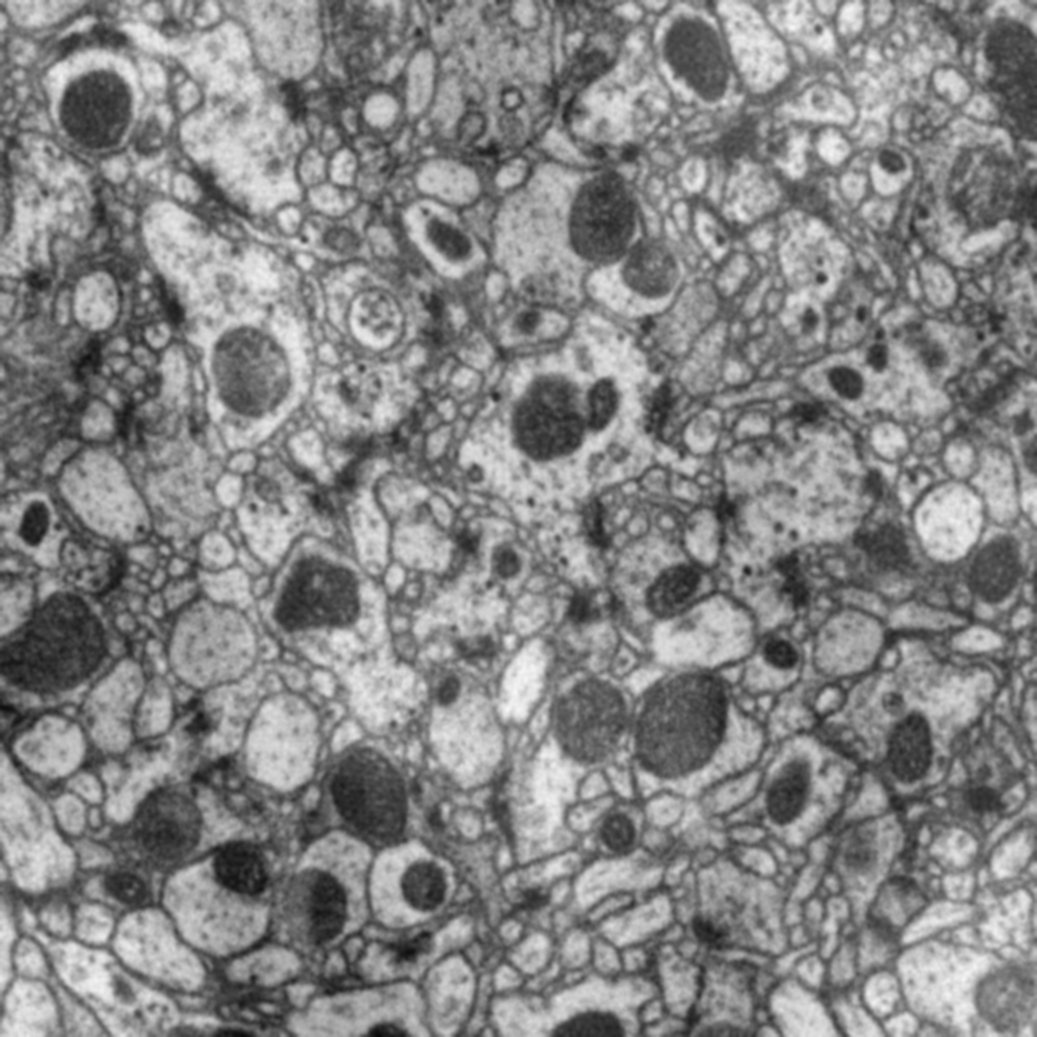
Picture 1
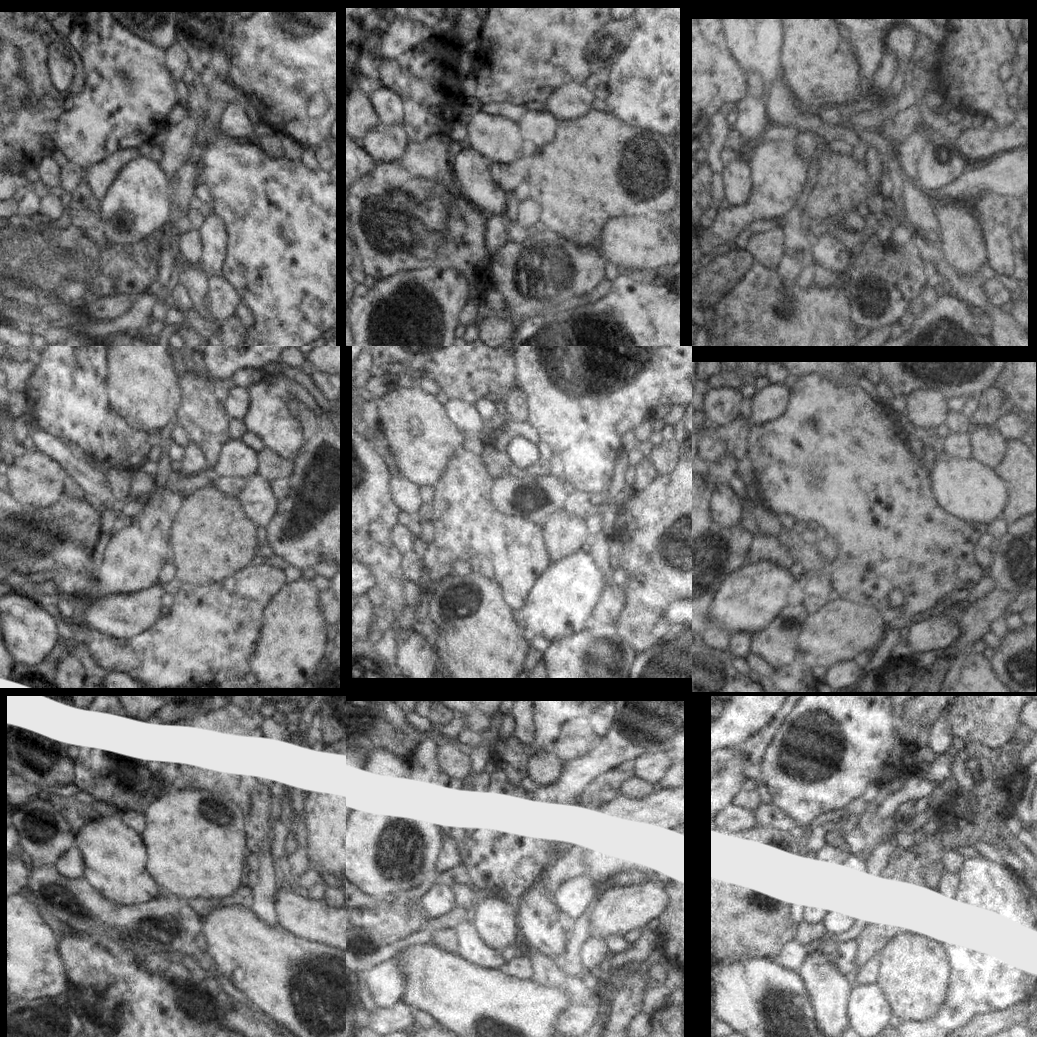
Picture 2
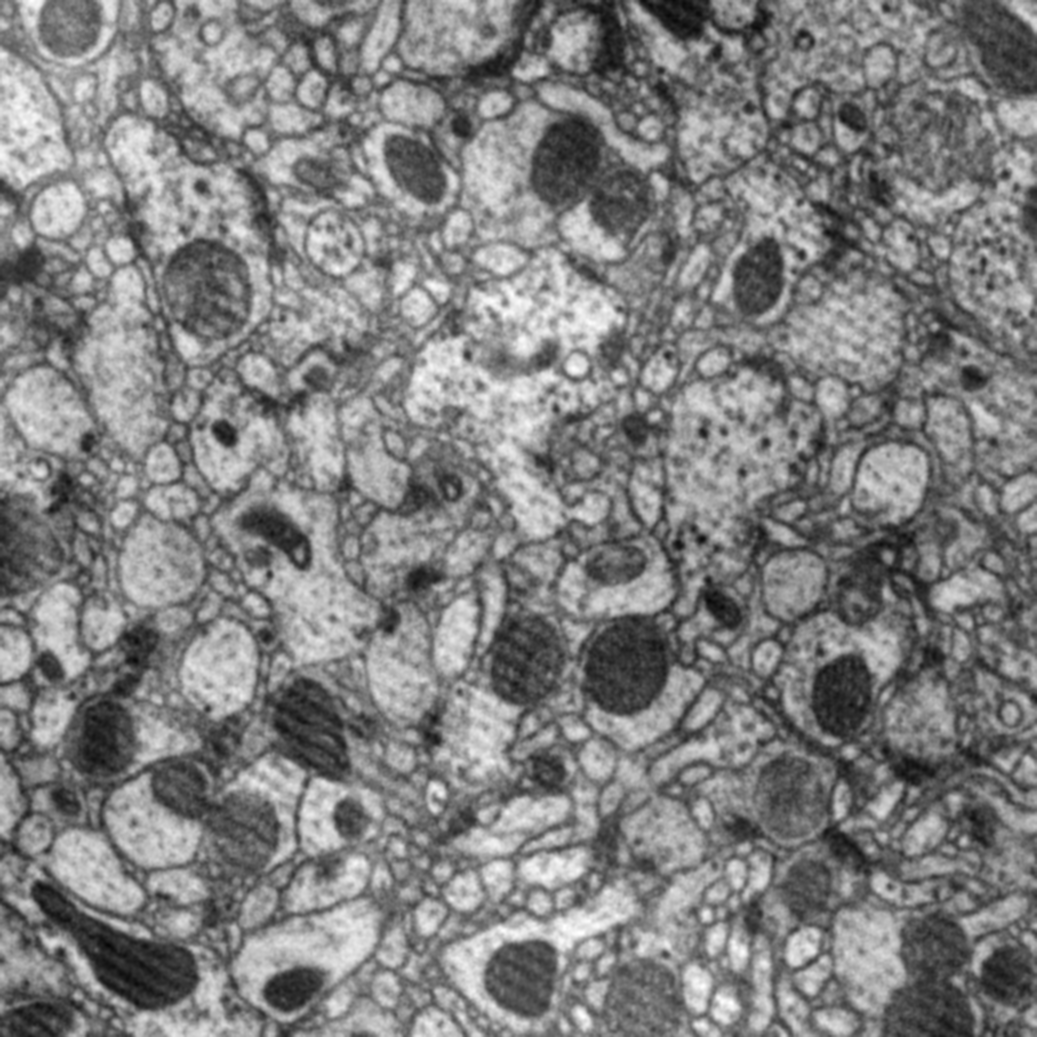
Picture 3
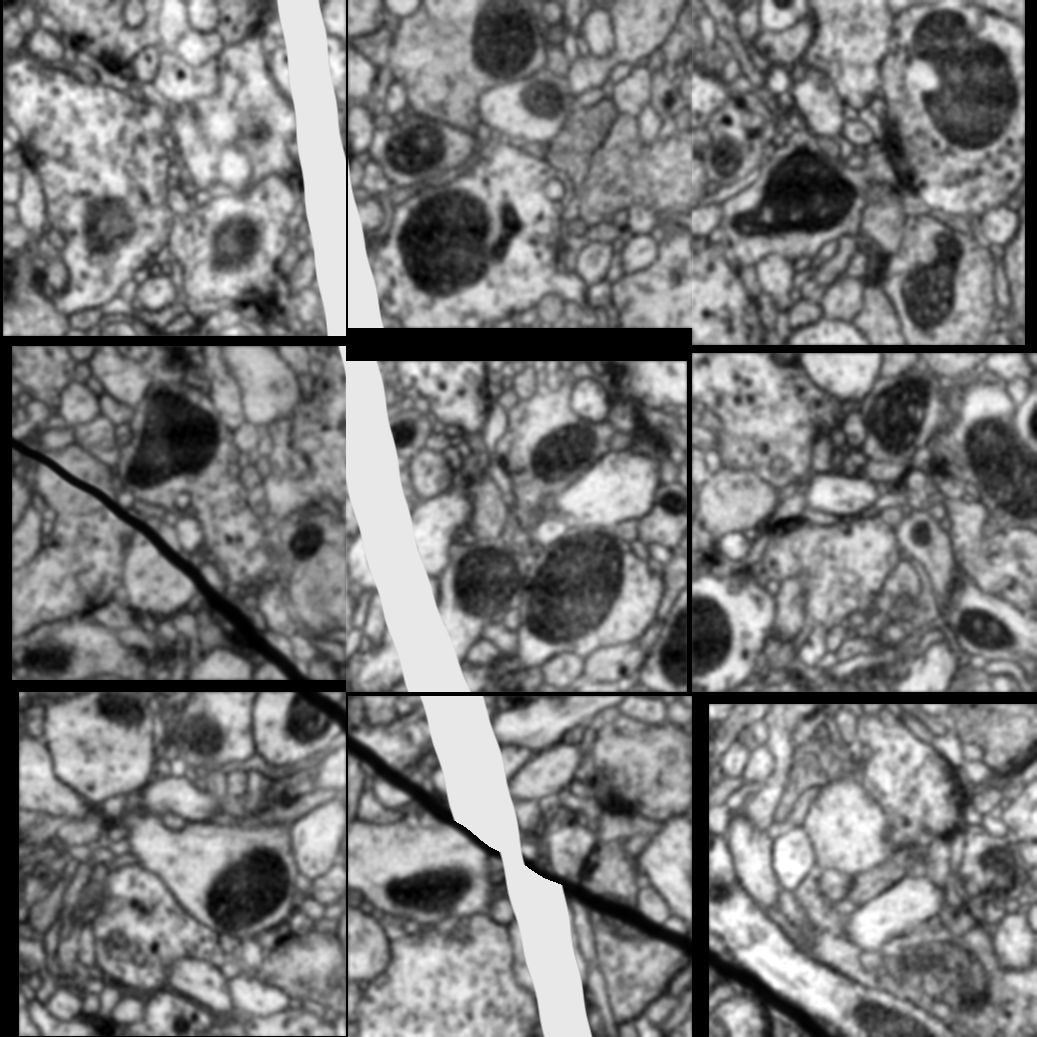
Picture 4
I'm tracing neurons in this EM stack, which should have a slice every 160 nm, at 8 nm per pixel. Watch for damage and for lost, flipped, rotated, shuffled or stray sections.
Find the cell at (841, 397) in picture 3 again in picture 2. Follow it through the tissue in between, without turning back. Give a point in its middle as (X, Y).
(927, 409)

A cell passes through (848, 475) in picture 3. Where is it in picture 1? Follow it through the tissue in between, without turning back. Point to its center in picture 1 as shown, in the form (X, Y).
(912, 485)

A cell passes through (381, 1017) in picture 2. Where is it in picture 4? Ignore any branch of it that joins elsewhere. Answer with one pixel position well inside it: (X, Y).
(329, 889)

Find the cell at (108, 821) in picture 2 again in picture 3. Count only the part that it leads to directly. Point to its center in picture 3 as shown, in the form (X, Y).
(84, 860)

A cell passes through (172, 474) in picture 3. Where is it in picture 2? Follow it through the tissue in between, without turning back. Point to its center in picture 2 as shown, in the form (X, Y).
(238, 460)

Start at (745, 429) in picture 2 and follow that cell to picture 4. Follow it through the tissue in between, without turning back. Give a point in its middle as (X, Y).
(459, 257)

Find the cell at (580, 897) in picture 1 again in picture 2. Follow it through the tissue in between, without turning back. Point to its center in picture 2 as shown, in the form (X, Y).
(662, 811)

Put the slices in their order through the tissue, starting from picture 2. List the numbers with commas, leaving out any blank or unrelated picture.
2, 4, 1, 3

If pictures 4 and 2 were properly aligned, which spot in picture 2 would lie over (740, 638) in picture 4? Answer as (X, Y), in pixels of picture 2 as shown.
(851, 755)

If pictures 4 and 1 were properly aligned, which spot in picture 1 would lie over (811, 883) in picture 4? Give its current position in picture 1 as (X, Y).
(905, 1019)

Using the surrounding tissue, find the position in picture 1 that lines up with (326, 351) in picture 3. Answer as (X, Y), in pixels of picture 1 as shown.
(370, 426)

